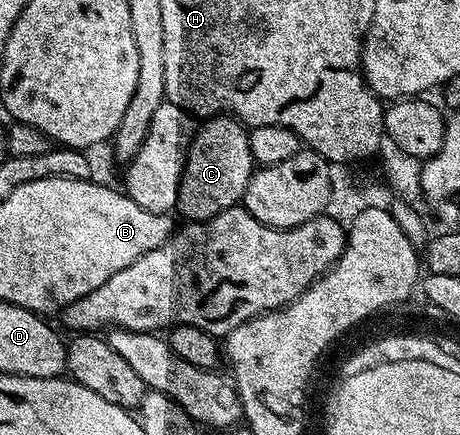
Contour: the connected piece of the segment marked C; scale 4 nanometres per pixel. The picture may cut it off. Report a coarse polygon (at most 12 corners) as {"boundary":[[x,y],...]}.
{"boundary":[[232,117],[196,128],[178,212],[204,221],[244,200],[255,170]]}

